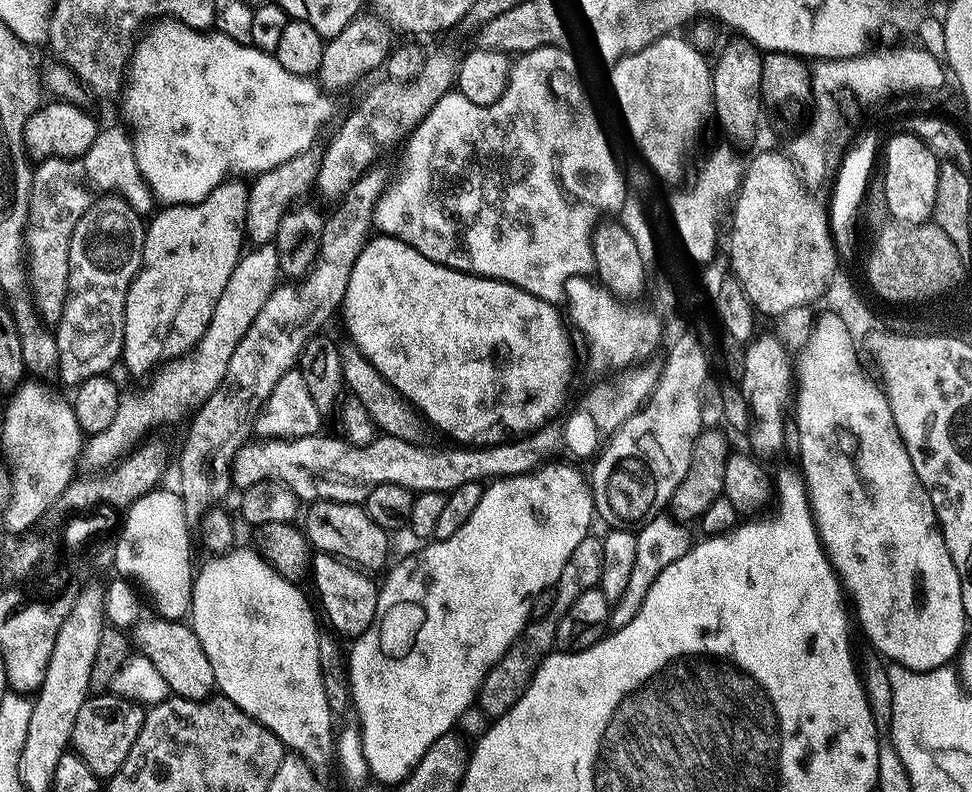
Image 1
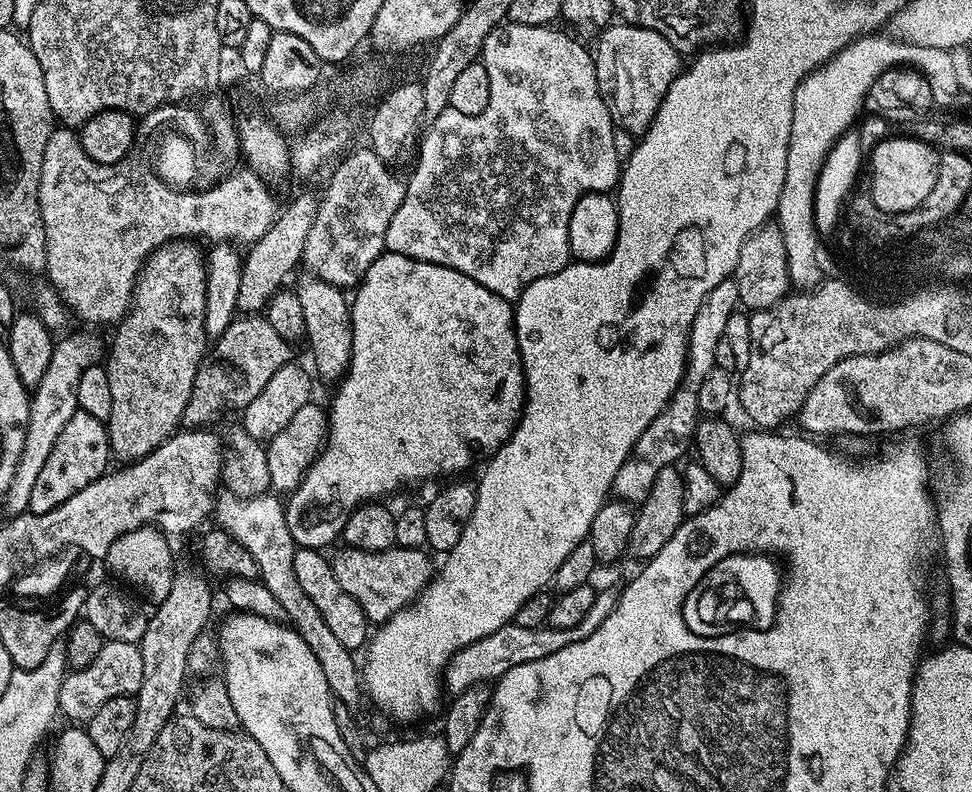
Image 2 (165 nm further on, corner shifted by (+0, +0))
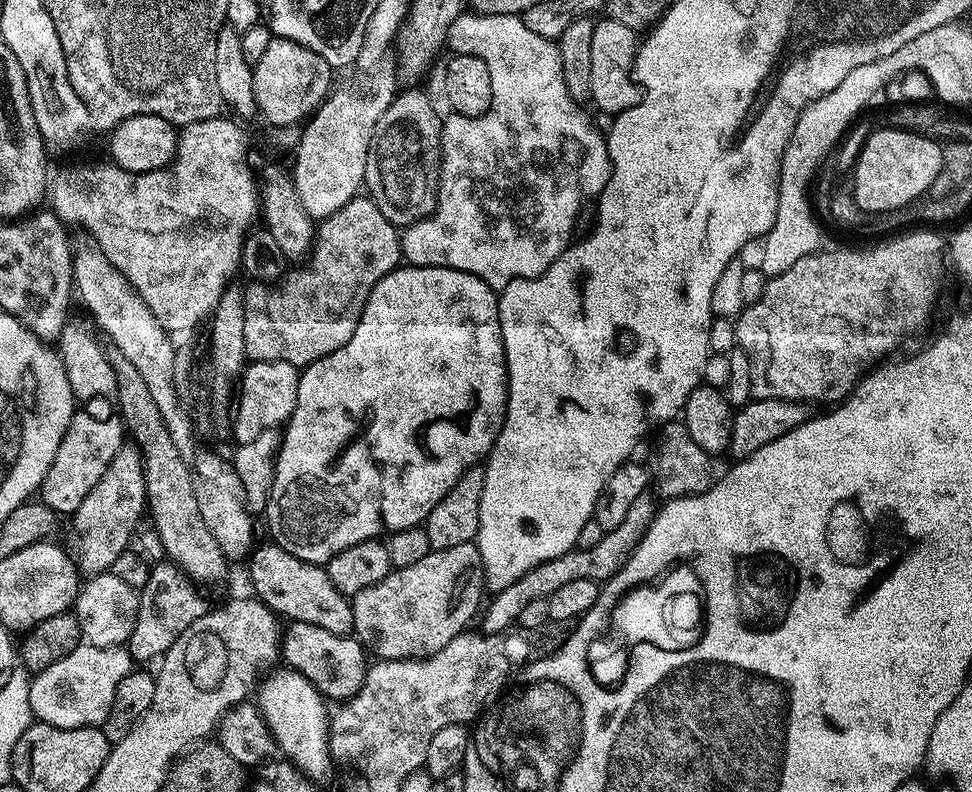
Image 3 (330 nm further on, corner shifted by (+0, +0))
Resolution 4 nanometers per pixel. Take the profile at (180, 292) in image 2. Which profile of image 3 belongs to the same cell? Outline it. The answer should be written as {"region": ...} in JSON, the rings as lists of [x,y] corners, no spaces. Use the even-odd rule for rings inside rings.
{"region":[[[125,443],[123,448],[114,454],[114,462],[106,466],[106,474],[98,478],[98,486],[82,498],[82,506],[74,513],[76,520],[76,532],[80,535],[80,556],[78,555],[78,567],[84,574],[99,574],[111,569],[112,563],[116,561],[122,553],[129,551],[128,539],[132,536],[132,530],[136,526],[136,519],[142,512],[145,513],[148,491],[146,490],[146,478],[144,477],[144,454],[135,443]]]}

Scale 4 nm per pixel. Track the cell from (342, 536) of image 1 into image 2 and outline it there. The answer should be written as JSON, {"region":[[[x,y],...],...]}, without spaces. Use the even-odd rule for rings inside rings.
{"region":[[[340,546],[336,553],[331,553],[330,563],[334,570],[334,578],[338,578],[338,586],[362,606],[362,614],[366,614],[369,625],[385,624],[398,610],[413,604],[428,586],[434,575],[433,557],[419,548],[401,548],[393,546],[377,552]]]}

